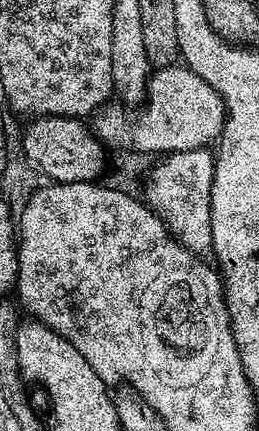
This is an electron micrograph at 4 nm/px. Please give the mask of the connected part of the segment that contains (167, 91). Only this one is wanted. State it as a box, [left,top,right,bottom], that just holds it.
[93,64,226,156]

